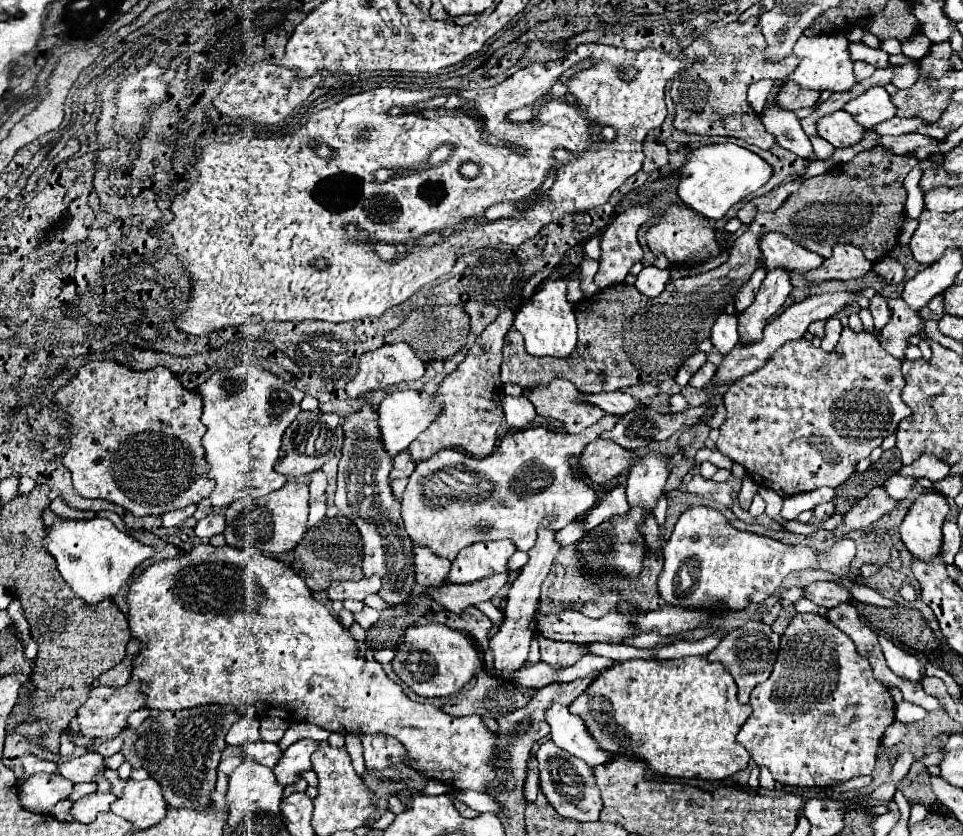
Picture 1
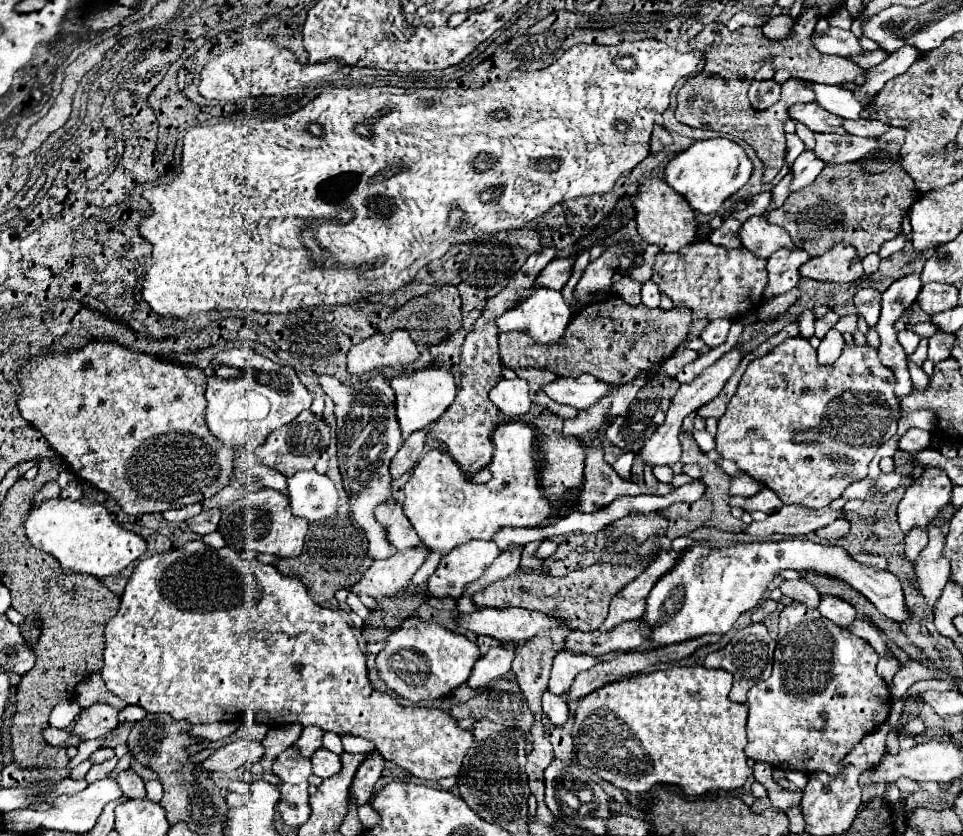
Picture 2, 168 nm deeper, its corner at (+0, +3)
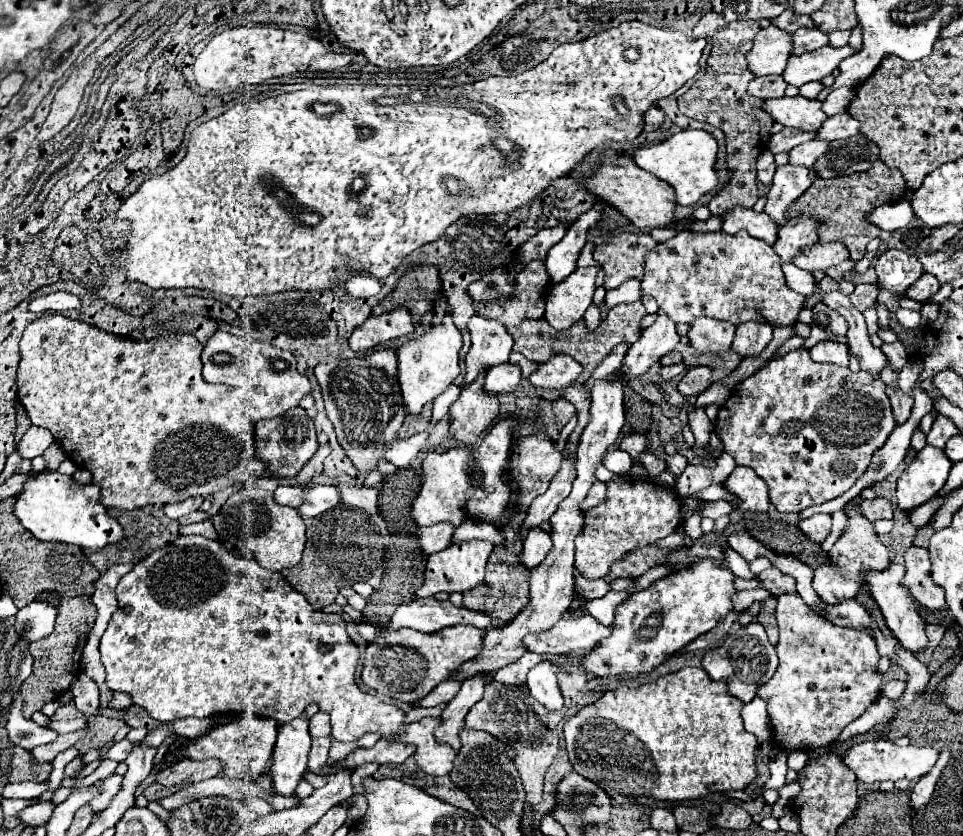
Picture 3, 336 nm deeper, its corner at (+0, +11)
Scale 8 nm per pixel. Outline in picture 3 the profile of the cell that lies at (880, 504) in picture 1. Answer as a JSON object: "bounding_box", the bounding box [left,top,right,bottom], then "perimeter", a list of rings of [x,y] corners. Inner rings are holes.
{"bounding_box":[799,514,831,544],"perimeter":[[[815,514],[807,520],[801,520],[799,530],[803,534],[807,534],[809,540],[821,544],[827,538],[827,534],[831,532],[831,516],[829,514]]]}

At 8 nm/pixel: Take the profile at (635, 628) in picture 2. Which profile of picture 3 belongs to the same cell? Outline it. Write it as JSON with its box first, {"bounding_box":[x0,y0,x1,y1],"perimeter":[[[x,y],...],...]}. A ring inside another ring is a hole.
{"bounding_box":[523,614,611,654],"perimeter":[[[583,614],[581,618],[563,618],[545,632],[525,636],[523,646],[539,654],[585,654],[599,640],[607,638],[609,632],[611,626],[603,626],[589,614]]]}

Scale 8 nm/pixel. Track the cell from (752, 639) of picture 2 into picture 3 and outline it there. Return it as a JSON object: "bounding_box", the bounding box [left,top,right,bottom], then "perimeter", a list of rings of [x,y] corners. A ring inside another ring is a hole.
{"bounding_box":[703,622,777,702],"perimeter":[[[753,622],[749,626],[739,628],[735,634],[727,636],[725,642],[709,650],[703,656],[703,668],[711,676],[711,680],[725,680],[729,686],[729,694],[737,696],[741,702],[751,702],[757,694],[757,688],[765,684],[777,670],[777,652],[773,644],[767,640],[767,634],[761,624]]]}

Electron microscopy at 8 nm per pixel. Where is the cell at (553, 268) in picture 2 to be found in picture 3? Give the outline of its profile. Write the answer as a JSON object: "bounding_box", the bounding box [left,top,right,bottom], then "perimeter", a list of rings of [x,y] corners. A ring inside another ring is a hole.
{"bounding_box":[545,208,601,282],"perimeter":[[[591,208],[589,212],[581,214],[579,220],[569,226],[563,240],[549,250],[545,264],[553,282],[565,280],[577,268],[577,258],[585,244],[585,234],[599,220],[601,220],[601,210]]]}

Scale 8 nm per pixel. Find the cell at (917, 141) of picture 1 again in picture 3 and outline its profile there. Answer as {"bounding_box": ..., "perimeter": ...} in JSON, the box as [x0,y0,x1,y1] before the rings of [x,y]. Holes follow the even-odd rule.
{"bounding_box":[789,140,829,168],"perimeter":[[[811,140],[811,142],[799,144],[799,146],[795,146],[795,148],[789,152],[789,164],[811,168],[813,162],[815,162],[821,154],[827,152],[827,148],[829,148],[829,144],[823,142],[823,140]]]}

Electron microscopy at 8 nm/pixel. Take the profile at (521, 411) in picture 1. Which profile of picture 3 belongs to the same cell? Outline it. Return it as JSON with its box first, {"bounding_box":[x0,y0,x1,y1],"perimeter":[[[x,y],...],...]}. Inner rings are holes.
{"bounding_box":[483,364,521,394],"perimeter":[[[497,364],[491,366],[485,374],[485,382],[483,388],[485,392],[497,392],[497,394],[505,394],[515,390],[515,386],[521,380],[521,368],[515,364]]]}

